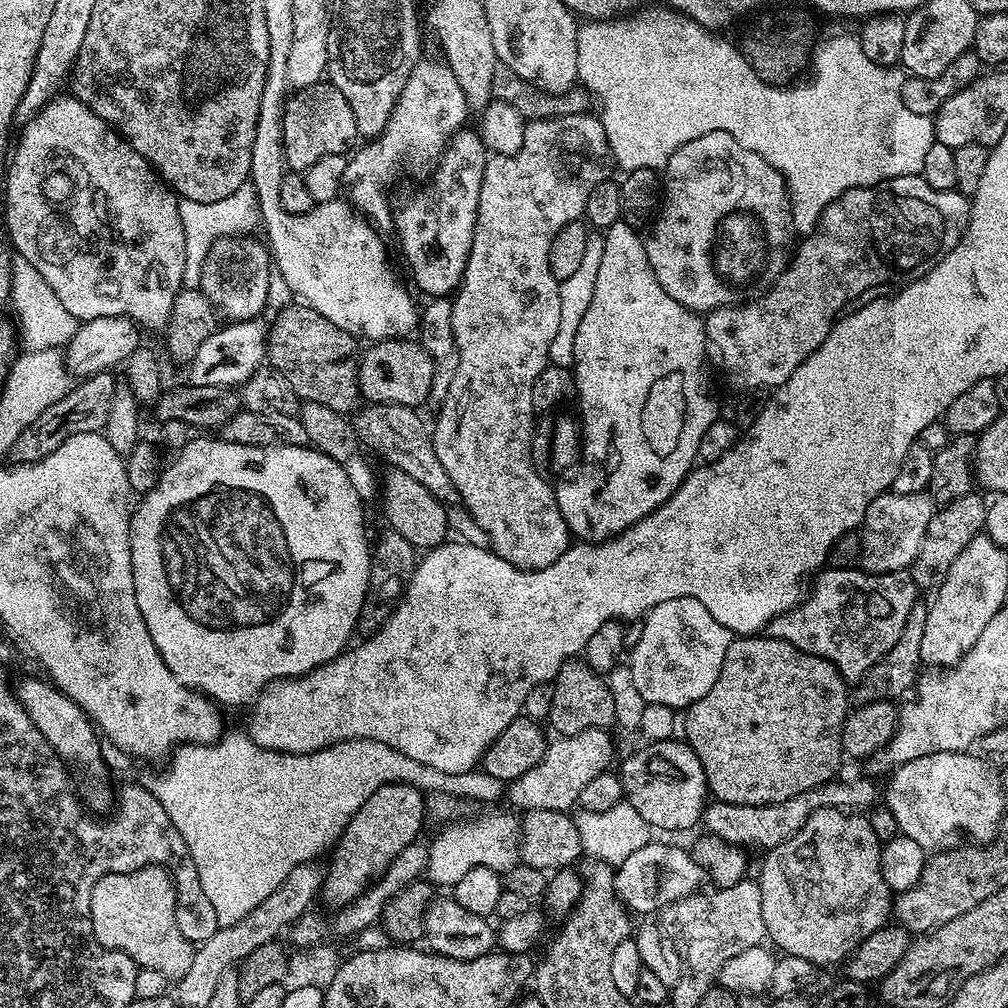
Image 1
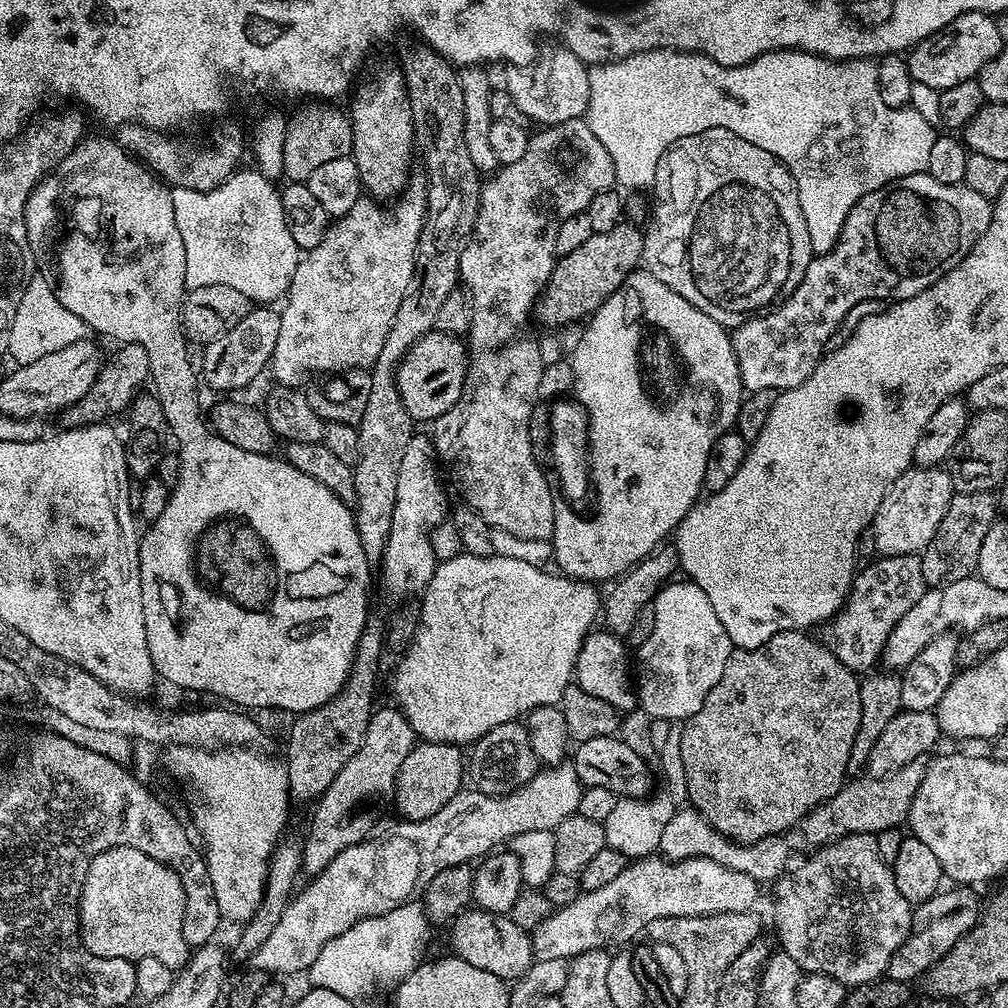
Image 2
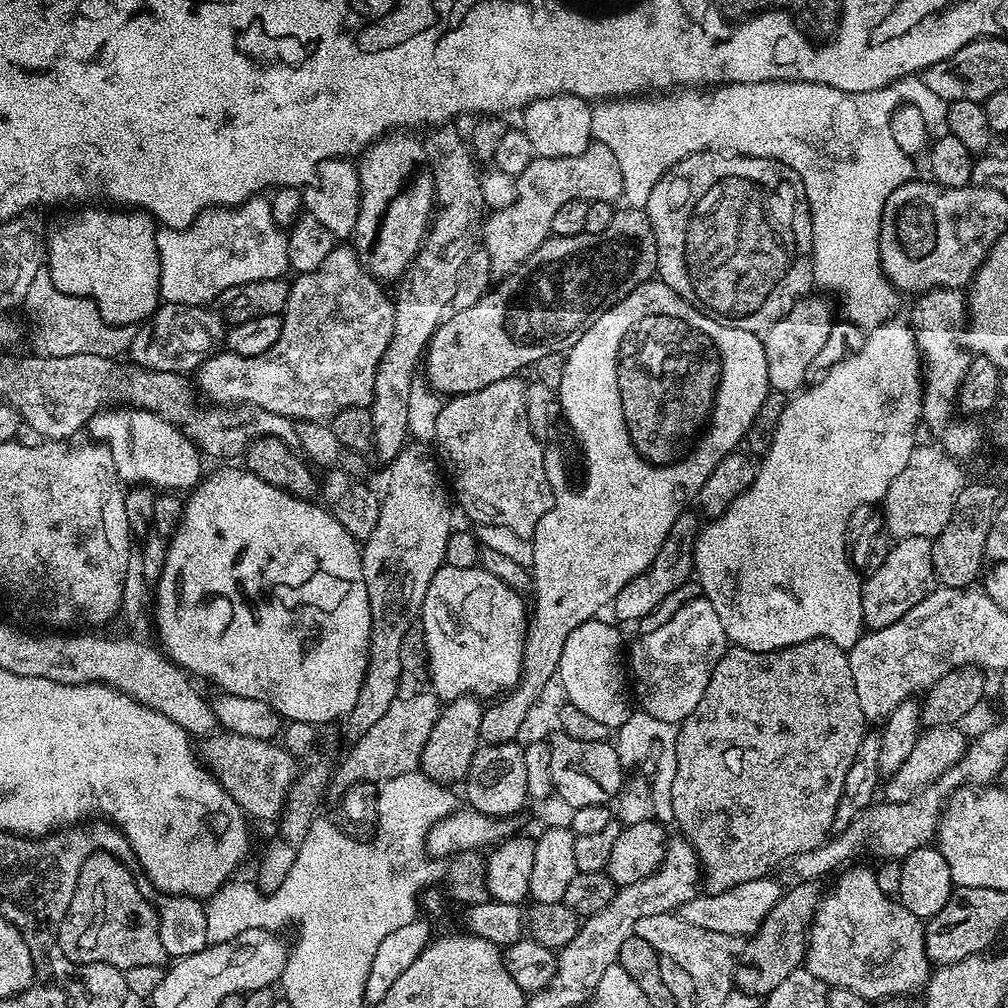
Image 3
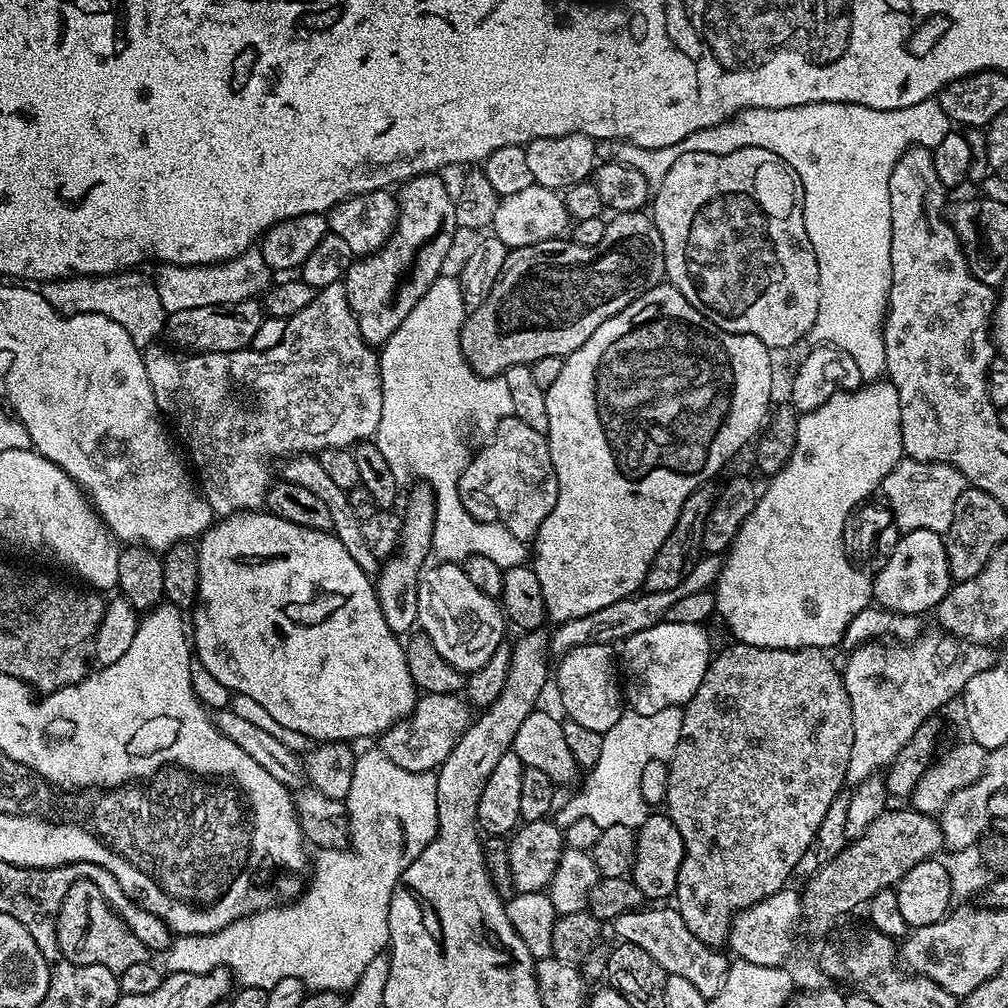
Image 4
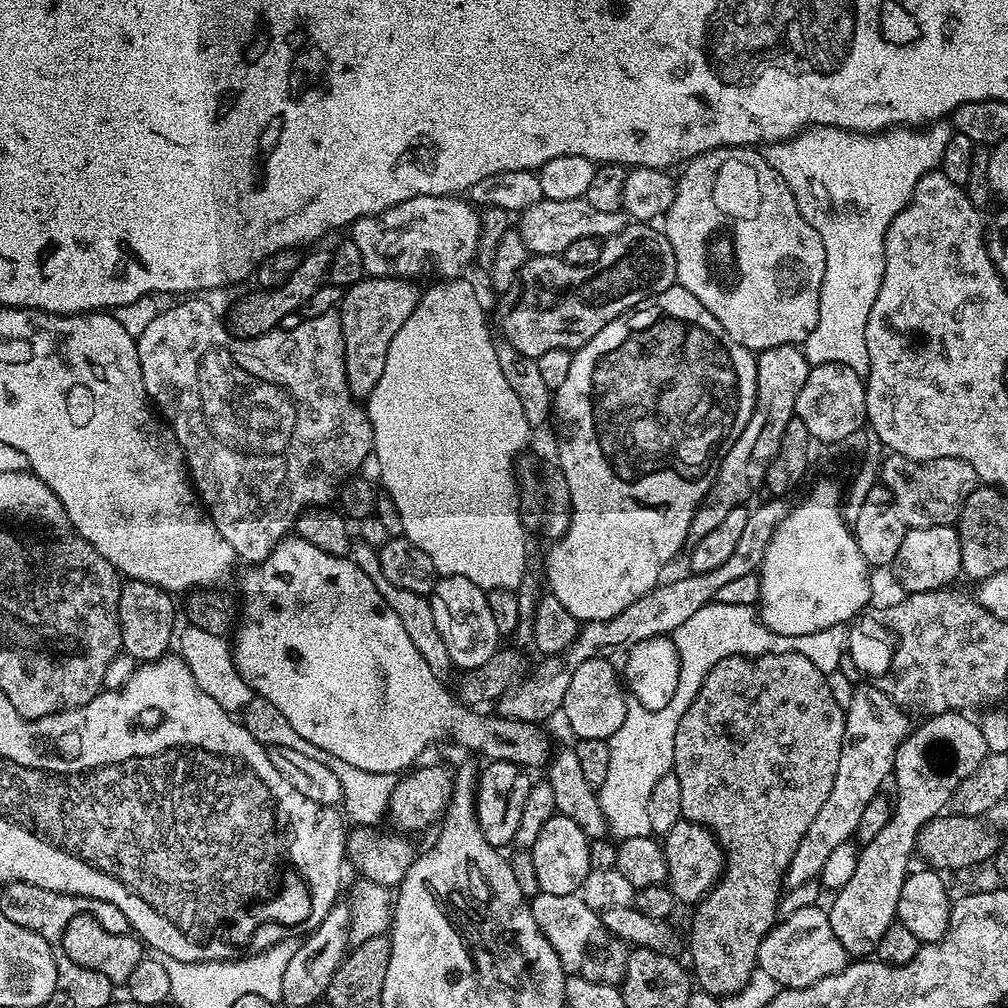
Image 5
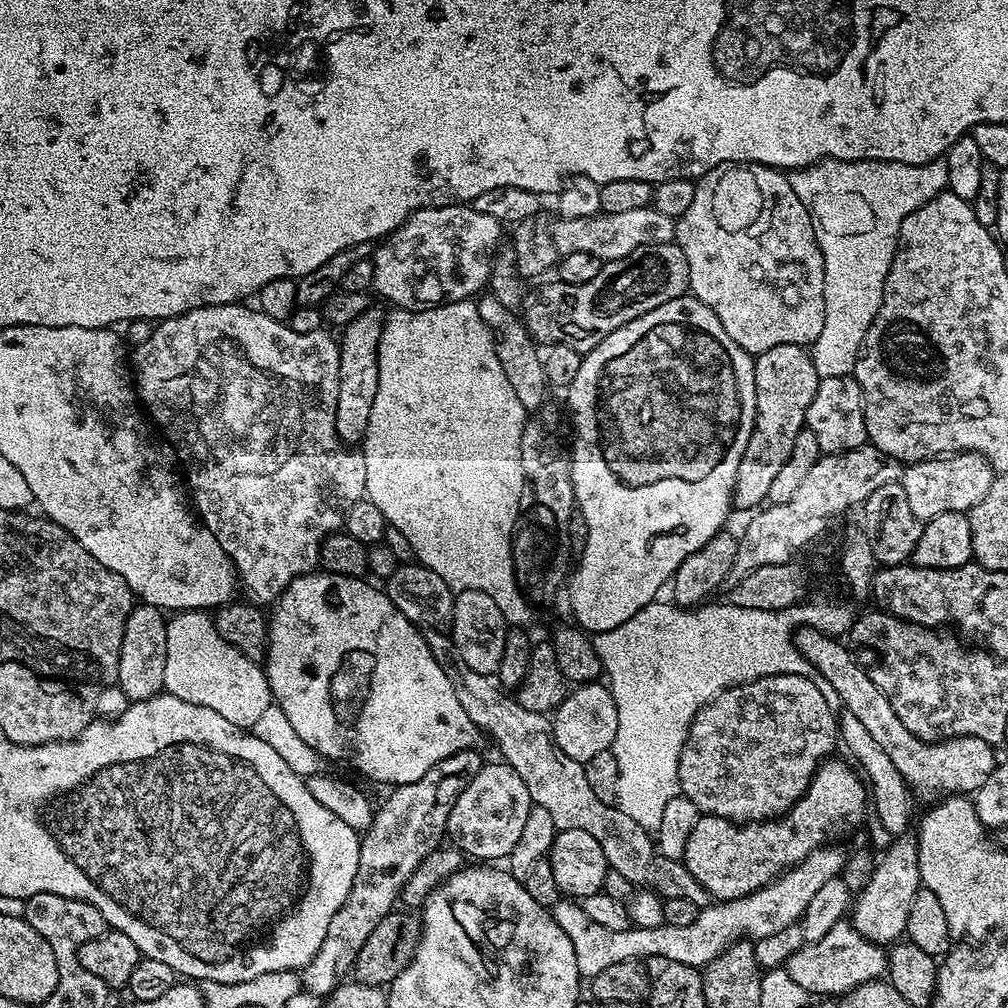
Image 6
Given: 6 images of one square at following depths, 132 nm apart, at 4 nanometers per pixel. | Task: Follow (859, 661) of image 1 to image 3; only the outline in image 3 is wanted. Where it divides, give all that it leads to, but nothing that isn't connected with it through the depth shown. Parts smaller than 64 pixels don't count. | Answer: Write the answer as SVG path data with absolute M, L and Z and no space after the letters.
M902 538L893 543L890 554L882 566L871 569L863 577L862 614L869 629L885 628L890 622L898 622L906 610L914 610L922 598L926 598L937 587L934 558L932 557L932 540L926 538Z

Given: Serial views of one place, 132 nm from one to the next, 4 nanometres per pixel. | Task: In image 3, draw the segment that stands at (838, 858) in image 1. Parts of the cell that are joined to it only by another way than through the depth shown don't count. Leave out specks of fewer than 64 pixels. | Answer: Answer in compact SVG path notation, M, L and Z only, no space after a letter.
M845 867L835 877L837 880L833 882L832 889L821 895L815 921L808 930L808 972L831 987L855 990L862 994L865 1002L919 993L927 985L930 975L930 961L924 949L925 921L910 914L899 899L887 896L878 886L878 878L871 867L852 867Z

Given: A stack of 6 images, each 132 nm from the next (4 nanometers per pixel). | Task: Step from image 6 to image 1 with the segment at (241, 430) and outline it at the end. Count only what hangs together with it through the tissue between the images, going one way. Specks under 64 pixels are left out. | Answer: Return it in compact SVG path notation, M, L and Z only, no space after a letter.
M421 59L414 66L410 78L406 78L406 86L402 86L402 94L390 114L390 122L386 122L383 132L373 143L377 144L373 148L357 147L354 154L348 156L344 184L351 203L377 229L384 230L387 224L389 227L393 223L394 212L391 207L388 209L388 196L384 191L395 182L404 164L408 164L408 172L412 176L431 173L440 163L440 157L452 137L467 125L464 123L468 116L470 109L466 94L454 70L443 59Z

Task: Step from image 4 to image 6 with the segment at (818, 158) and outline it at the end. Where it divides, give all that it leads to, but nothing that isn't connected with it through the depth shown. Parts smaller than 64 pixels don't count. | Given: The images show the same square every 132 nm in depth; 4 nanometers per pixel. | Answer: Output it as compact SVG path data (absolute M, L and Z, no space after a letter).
M943 158L925 164L907 164L889 160L820 160L809 168L798 168L787 173L794 194L806 206L816 231L824 259L824 301L826 318L822 334L810 345L810 355L820 378L851 376L856 370L856 359L866 330L874 322L884 297L886 274L896 253L896 239L900 236L900 224L918 206L930 202L948 186L946 162Z

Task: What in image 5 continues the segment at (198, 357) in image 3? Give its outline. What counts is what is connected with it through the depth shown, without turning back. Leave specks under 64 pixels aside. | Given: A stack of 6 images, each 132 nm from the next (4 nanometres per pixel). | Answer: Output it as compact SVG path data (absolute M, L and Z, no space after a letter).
M317 247L315 250L312 250L312 251L317 250L317 252L312 252L309 254L308 257L305 258L304 256L303 259L299 261L299 264L297 265L296 269L288 275L284 284L281 285L280 288L266 288L263 290L255 290L256 292L250 293L249 296L242 297L241 300L238 301L237 304L234 305L233 308L229 310L228 316L226 312L227 323L230 325L231 331L235 333L237 337L240 337L246 340L253 340L253 338L255 338L256 336L264 336L268 332L275 332L277 331L277 329L279 329L280 323L282 322L282 318L285 317L286 314L294 314L295 312L299 312L301 311L301 309L305 307L305 305L307 305L308 299L311 298L314 294L314 290L318 290L319 288L321 288L328 279L328 267L330 266L330 258L332 257L332 253L331 251L329 251L327 247L325 249L324 248L319 249L319 248L320 247Z

